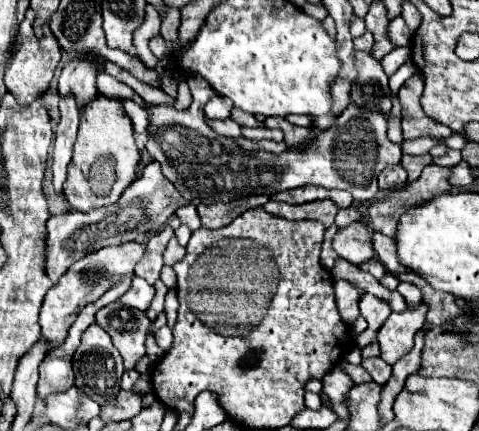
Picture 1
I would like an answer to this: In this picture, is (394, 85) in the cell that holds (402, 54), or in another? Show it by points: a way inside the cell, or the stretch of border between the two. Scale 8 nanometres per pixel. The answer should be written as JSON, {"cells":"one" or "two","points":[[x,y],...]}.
{"cells":"two","points":[[388,78],[391,77],[405,62],[411,59]]}

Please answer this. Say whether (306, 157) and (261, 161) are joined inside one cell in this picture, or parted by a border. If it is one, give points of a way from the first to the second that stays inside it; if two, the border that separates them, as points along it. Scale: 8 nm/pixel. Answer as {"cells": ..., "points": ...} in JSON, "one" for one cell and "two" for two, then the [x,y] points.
{"cells":"one","points":[[284,158]]}

